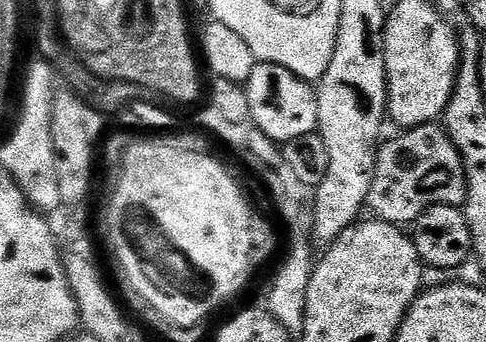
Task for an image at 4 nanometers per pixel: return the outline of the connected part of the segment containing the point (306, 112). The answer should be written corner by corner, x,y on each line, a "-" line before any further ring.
256,62
253,73
245,84
249,109
251,110
250,122
261,129
274,142
280,145
294,139
306,140
316,134
318,125
318,97
316,88
306,79
298,79
289,69
272,63

